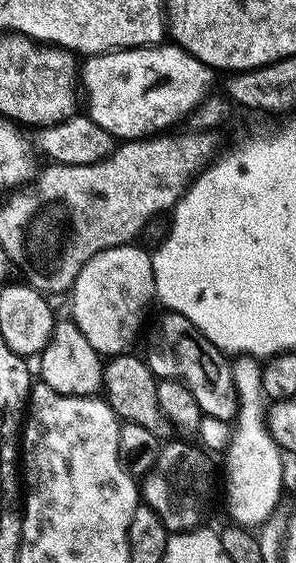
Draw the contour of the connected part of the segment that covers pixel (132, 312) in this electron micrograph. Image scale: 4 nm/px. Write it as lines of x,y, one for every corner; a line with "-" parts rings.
128,245
125,247
114,247
97,253
97,257
89,257
77,273
75,284
71,286
69,298
71,298
70,318
75,320
77,329
85,333
85,341
93,345
93,349
100,357
121,355
132,350
135,338
140,338
144,330
143,318
147,315
147,306
155,299
155,278
153,277
152,252
146,251
140,245

